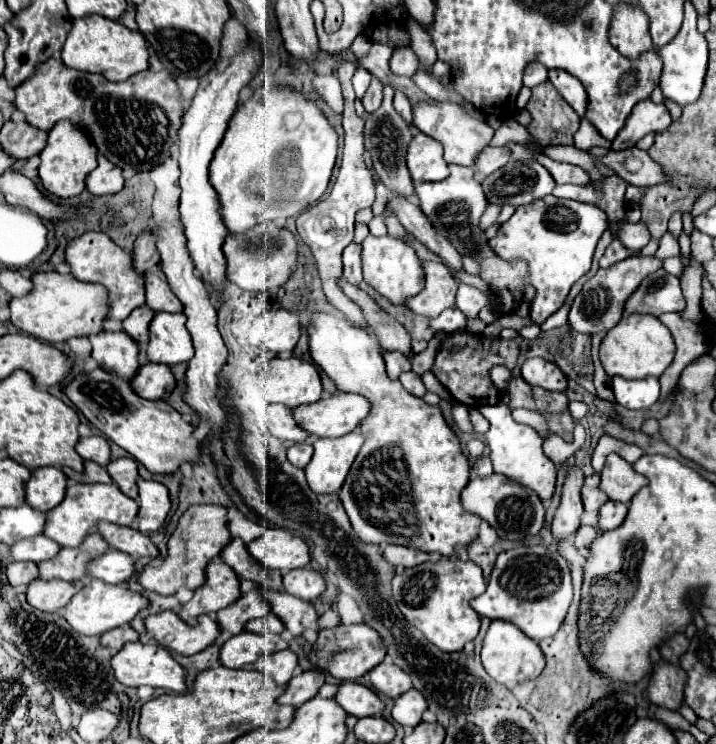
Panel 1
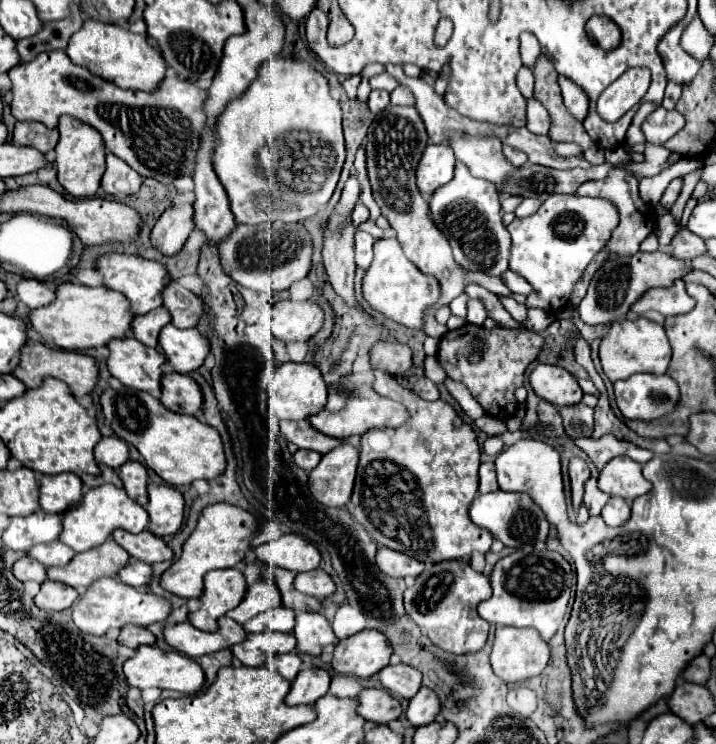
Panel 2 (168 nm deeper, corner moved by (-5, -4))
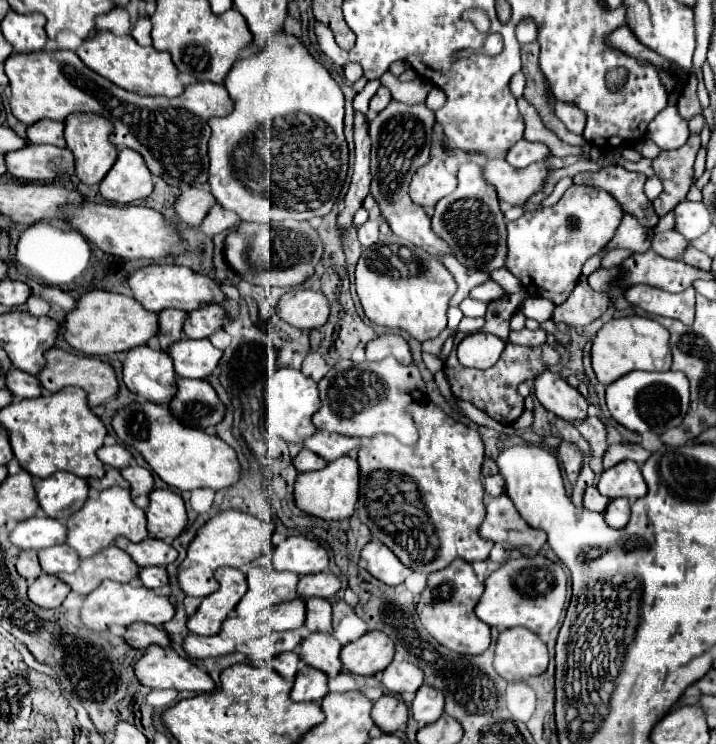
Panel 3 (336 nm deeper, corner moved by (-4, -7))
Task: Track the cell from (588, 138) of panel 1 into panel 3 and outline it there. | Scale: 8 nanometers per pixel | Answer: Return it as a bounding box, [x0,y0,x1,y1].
[506,139,548,167]

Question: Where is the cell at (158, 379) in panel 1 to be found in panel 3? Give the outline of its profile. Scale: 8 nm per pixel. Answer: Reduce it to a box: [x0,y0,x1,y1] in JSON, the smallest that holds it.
[170,379,226,429]

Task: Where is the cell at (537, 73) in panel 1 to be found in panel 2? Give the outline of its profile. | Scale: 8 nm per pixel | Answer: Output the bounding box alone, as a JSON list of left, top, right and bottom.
[521,32,541,70]

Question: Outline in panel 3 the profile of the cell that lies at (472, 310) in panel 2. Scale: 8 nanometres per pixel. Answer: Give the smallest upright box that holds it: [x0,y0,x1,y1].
[460,297,486,317]

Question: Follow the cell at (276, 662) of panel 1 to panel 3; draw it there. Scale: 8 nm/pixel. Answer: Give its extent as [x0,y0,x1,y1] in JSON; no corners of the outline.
[270,651,300,681]

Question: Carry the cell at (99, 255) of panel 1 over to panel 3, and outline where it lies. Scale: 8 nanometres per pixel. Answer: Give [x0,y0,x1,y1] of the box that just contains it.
[128,265,226,311]

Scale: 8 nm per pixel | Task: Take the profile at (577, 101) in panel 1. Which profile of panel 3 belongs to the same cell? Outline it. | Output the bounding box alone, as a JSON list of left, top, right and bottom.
[556,103,586,135]

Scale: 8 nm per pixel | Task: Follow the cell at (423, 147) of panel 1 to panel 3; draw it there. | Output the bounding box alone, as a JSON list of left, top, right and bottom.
[408,157,456,207]

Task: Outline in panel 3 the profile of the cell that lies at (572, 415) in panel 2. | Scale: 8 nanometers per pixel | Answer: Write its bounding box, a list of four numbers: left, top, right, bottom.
[574,415,608,475]

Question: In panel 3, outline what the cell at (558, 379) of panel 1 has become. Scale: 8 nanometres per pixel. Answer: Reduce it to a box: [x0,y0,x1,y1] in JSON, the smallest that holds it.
[534,371,588,421]

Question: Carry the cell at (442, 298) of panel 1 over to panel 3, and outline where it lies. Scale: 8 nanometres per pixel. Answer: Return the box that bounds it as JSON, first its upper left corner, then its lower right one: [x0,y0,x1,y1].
[370,101,450,255]

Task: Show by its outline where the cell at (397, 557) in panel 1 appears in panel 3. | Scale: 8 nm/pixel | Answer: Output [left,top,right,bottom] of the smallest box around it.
[360,539,412,585]

